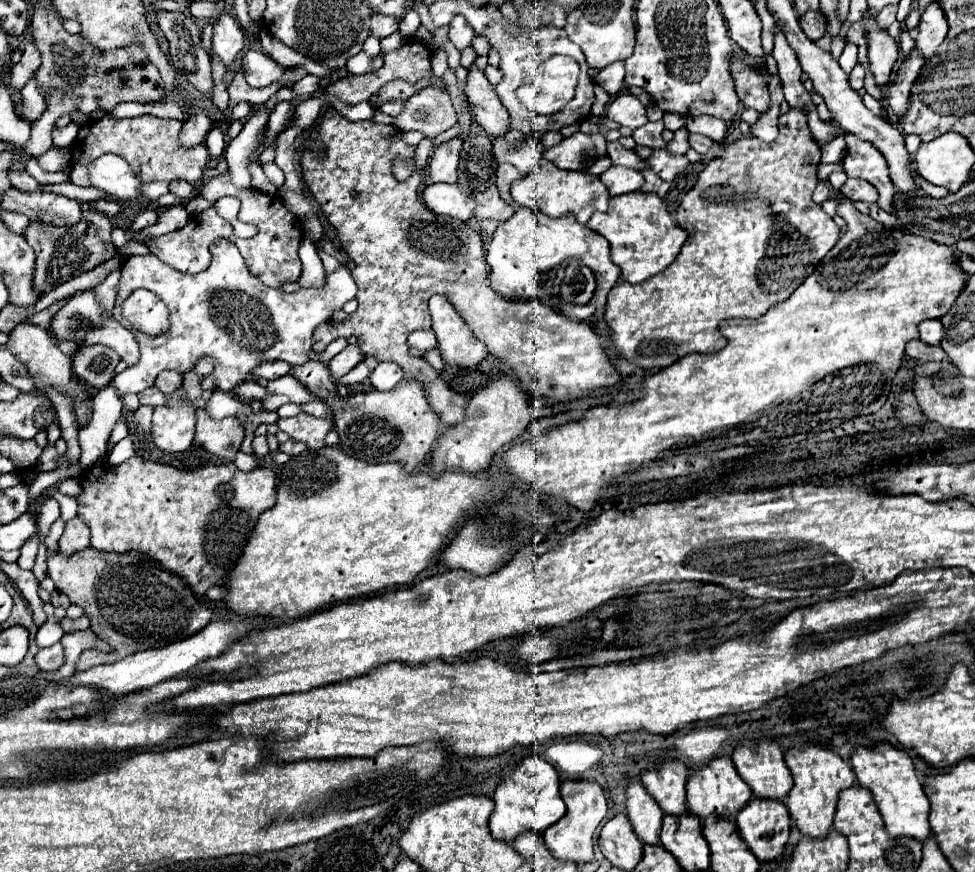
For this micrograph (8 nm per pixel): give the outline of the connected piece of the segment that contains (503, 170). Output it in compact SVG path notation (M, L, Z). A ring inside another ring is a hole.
M504 163L504 165L498 165L498 169L496 169L496 177L498 177L496 185L498 185L500 197L502 197L508 205L514 205L514 201L512 201L512 197L510 197L510 183L516 181L516 179L520 179L522 175L518 173L516 167Z

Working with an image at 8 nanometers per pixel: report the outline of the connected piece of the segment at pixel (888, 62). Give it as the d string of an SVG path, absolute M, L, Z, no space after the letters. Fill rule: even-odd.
M870 11L864 13L862 25L864 25L864 31L868 33L870 71L874 73L878 85L886 85L886 81L890 79L892 67L898 59L898 51L900 51L898 41L890 37L886 29L880 29L880 25L876 25L876 19Z

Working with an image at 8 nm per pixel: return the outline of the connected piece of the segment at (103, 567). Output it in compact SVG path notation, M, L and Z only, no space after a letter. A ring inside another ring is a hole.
M88 547L74 555L54 553L48 557L48 575L52 577L60 593L68 595L74 605L86 611L92 621L92 631L114 649L112 653L100 653L100 657L80 657L76 661L78 671L104 663L116 663L132 653L164 647L172 641L182 641L184 637L196 633L196 629L204 629L204 625L208 625L212 617L212 609L208 605L200 605L198 597L192 593L192 589L186 587L182 577L162 569L156 561L140 553L102 553L94 547Z

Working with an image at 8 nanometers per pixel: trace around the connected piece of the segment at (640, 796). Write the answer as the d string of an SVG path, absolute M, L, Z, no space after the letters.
M630 781L626 787L626 813L634 833L642 843L658 845L664 811L652 801L652 795L640 781Z

